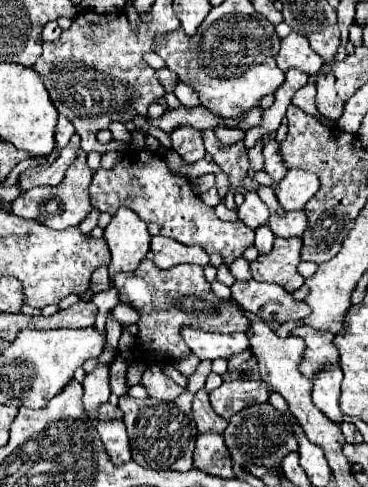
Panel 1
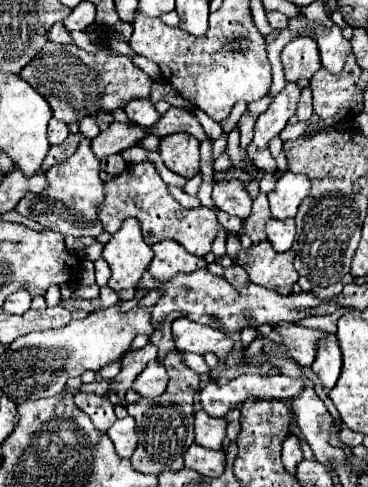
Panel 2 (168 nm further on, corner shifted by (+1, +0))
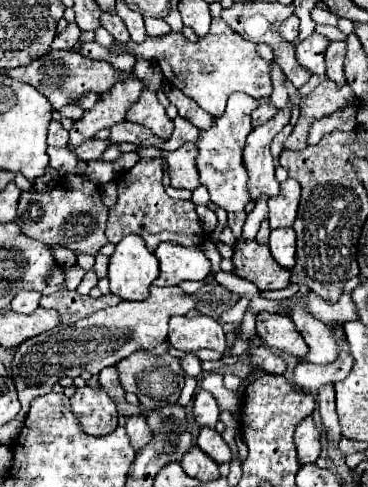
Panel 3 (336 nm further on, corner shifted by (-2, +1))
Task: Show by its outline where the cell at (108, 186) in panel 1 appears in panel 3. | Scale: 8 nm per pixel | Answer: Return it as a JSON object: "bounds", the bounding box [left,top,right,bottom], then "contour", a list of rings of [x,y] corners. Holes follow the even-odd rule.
{"bounds":[106,159,206,251],"contour":[[[140,159],[130,171],[116,179],[118,201],[110,209],[106,237],[110,243],[118,243],[124,235],[136,233],[146,241],[146,247],[154,251],[160,243],[170,241],[184,247],[200,247],[206,239],[202,223],[194,211],[192,201],[178,201],[166,195],[162,187],[162,159]]]}

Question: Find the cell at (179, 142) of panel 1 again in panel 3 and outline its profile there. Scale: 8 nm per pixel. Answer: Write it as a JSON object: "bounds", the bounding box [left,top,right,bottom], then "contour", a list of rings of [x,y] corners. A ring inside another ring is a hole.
{"bounds":[140,143,200,191],"contour":[[[184,143],[176,151],[164,151],[158,147],[140,147],[140,157],[160,157],[168,163],[170,185],[176,189],[190,189],[194,191],[200,185],[200,175],[196,169],[198,147],[196,143]]]}

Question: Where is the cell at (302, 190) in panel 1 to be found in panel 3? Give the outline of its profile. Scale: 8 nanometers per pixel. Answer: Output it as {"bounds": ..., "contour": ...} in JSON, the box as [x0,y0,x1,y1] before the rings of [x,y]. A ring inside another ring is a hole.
{"bounds":[268,179,300,229],"contour":[[[286,179],[280,185],[280,193],[274,199],[268,199],[268,221],[272,229],[292,227],[300,203],[300,183],[296,179]]]}

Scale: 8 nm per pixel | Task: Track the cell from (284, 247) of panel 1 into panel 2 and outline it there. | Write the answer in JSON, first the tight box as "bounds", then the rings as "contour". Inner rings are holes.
{"bounds":[237,240,299,294],"contour":[[[265,240],[261,244],[251,246],[249,250],[239,250],[237,264],[247,270],[251,282],[277,290],[279,294],[289,294],[299,278],[293,268],[293,258],[293,250],[275,252]]]}

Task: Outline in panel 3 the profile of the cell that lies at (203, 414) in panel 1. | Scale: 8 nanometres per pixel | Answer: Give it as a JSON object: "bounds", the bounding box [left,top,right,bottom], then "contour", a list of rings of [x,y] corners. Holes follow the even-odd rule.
{"bounds":[196,427,232,463],"contour":[[[202,427],[200,435],[196,439],[198,447],[208,453],[216,463],[226,463],[232,459],[232,453],[226,445],[226,441],[222,439],[222,435],[214,429],[214,427]]]}

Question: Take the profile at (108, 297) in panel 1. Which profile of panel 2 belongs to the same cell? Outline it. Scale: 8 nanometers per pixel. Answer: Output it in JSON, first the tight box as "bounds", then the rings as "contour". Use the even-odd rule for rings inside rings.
{"bounds":[103,218,153,300],"contour":[[[127,218],[123,228],[111,236],[103,248],[103,258],[111,269],[109,288],[117,292],[119,300],[133,300],[137,284],[153,260],[153,250],[143,242],[135,218]]]}

